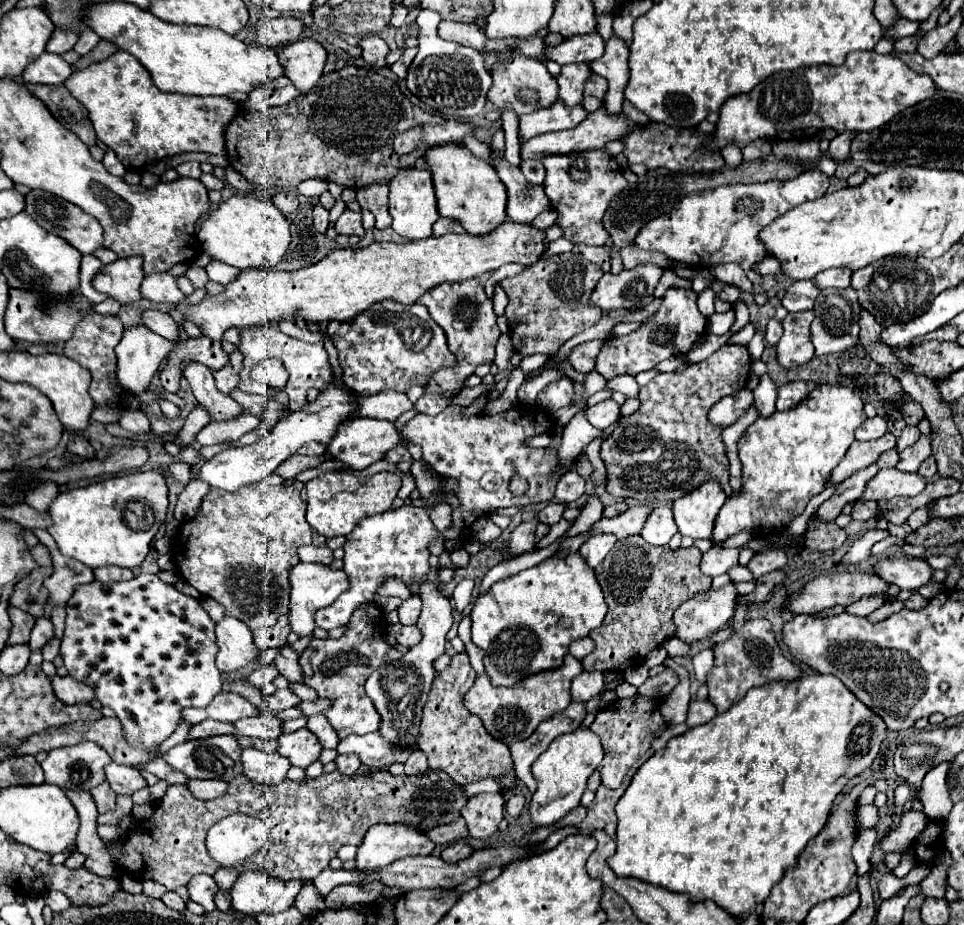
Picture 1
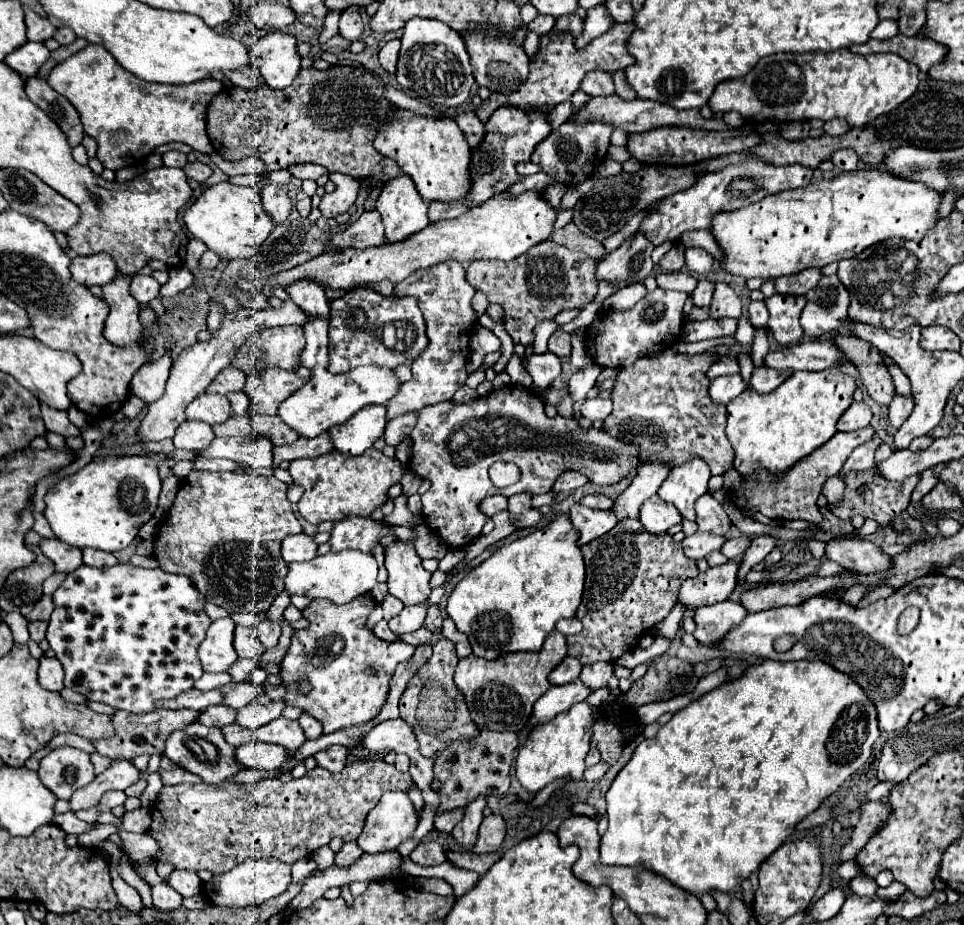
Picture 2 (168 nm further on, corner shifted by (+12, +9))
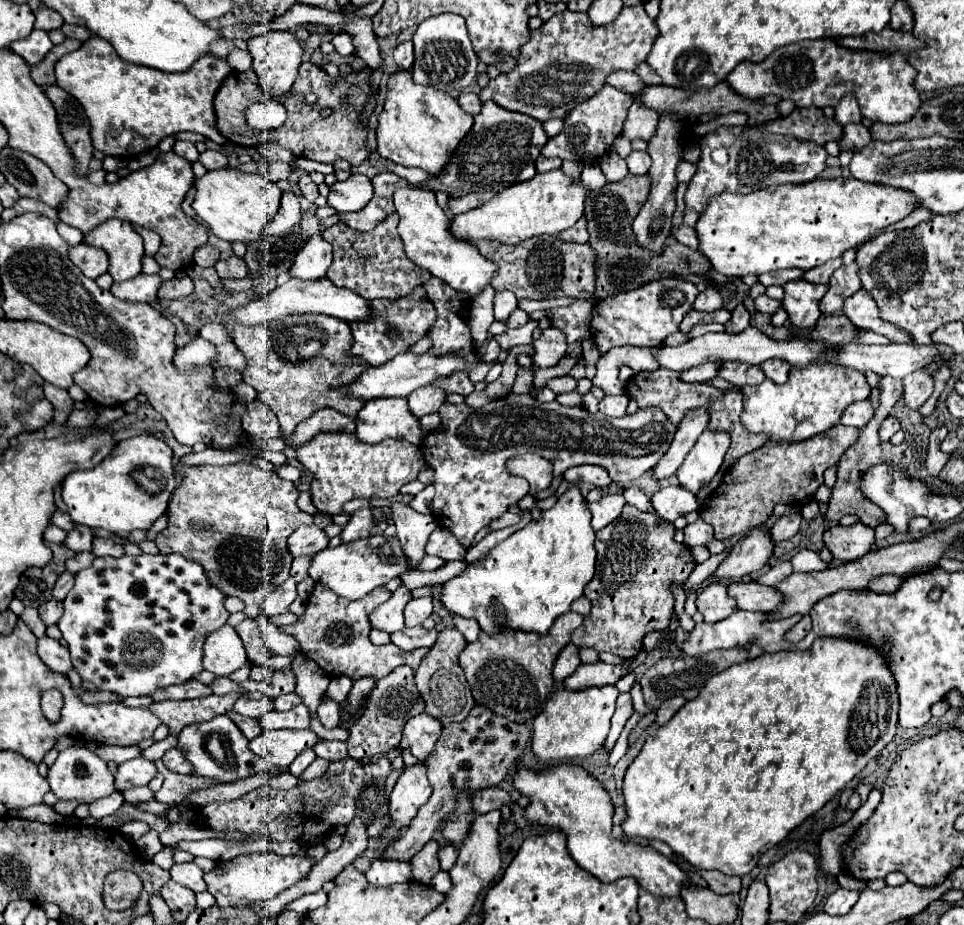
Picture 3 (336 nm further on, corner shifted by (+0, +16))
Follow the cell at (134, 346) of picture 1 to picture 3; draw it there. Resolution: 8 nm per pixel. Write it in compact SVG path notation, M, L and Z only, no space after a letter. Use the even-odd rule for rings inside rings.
M107 220L83 238L85 244L103 248L109 254L109 274L115 282L141 274L143 238L125 220Z

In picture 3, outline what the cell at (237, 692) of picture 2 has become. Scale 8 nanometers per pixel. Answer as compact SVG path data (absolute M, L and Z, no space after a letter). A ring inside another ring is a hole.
M217 676L217 678L215 678L215 682L211 684L211 688L213 688L213 692L215 692L215 694L231 694L231 692L247 694L247 692L245 692L245 688L243 688L239 682L233 682L233 680L231 680L231 678L227 678L227 676Z

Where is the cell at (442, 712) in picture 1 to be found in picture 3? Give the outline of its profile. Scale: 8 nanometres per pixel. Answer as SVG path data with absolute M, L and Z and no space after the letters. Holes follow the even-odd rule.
M447 628L439 632L437 642L429 650L429 654L423 658L421 666L415 672L415 684L419 688L419 694L423 694L425 700L425 714L439 718L443 726L449 722L461 722L471 714L471 708L475 706L475 700L471 696L471 688L467 684L467 678L463 670L459 668L459 654L467 646L465 638L459 630Z

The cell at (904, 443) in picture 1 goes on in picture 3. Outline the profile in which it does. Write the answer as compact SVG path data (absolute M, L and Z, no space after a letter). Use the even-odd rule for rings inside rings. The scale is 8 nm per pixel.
M913 372L903 380L903 400L911 410L919 410L933 394L933 380L925 372Z

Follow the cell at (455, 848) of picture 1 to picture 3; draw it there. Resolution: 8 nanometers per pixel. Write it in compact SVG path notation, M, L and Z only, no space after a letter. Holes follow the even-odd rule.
M429 840L415 858L411 858L411 866L413 866L413 880L421 882L421 884L429 884L429 880L439 872L441 864L439 864L439 848L441 844L437 840Z

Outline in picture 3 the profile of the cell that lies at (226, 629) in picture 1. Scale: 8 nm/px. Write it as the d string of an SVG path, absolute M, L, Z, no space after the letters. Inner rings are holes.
M223 624L223 628L211 632L203 648L203 666L215 676L229 676L231 672L247 664L245 648L231 624Z

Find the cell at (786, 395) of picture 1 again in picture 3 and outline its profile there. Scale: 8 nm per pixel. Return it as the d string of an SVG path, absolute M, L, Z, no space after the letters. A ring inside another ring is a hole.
M767 360L767 362L761 364L761 370L763 370L765 376L767 376L769 380L773 380L775 384L783 384L783 382L787 380L791 368L789 368L789 364L783 362L783 360Z

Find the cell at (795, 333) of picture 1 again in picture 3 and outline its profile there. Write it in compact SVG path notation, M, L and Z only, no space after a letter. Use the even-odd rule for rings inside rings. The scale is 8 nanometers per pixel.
M793 280L783 286L785 296L781 300L783 310L789 314L789 322L793 328L801 332L809 332L815 328L821 312L819 300L827 292L827 286L811 284L807 280Z

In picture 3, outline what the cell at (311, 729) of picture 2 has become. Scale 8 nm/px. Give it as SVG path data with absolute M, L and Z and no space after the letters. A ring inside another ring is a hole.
M321 702L321 706L317 708L317 718L325 728L339 726L339 722L341 722L339 704L337 702Z

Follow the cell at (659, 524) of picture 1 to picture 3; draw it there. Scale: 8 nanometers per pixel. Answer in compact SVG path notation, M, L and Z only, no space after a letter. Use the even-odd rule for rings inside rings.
M681 486L661 488L659 492L653 494L651 504L657 510L657 514L667 522L675 522L679 516L685 516L693 510L699 510L697 498Z

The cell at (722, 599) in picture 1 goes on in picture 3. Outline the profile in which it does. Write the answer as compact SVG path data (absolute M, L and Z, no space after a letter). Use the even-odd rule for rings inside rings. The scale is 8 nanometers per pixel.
M755 528L745 538L735 542L729 556L713 572L719 580L745 580L753 572L761 570L773 554L773 542L769 532Z

